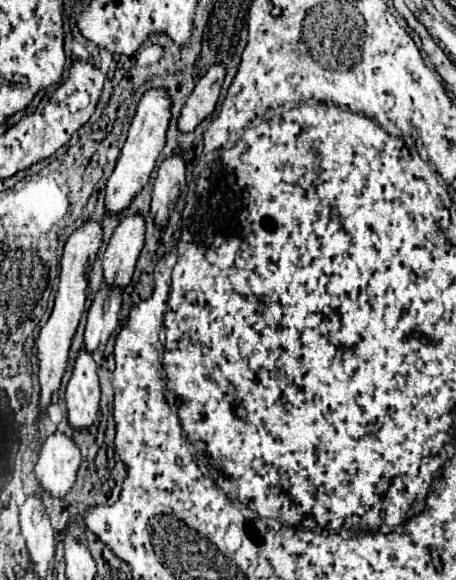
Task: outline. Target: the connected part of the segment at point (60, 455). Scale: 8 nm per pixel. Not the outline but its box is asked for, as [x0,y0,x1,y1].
[35,431,81,497]

